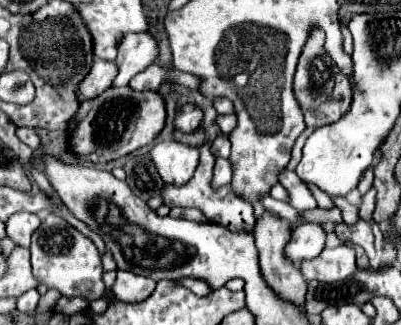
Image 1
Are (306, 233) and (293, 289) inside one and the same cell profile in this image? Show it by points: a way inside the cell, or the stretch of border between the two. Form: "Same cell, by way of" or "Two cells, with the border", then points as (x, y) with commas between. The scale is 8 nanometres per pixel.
Two cells, with the border (292, 232), (291, 239), (289, 240), (289, 243), (286, 245), (285, 248), (285, 254), (290, 261), (293, 261), (296, 265), (299, 266)

